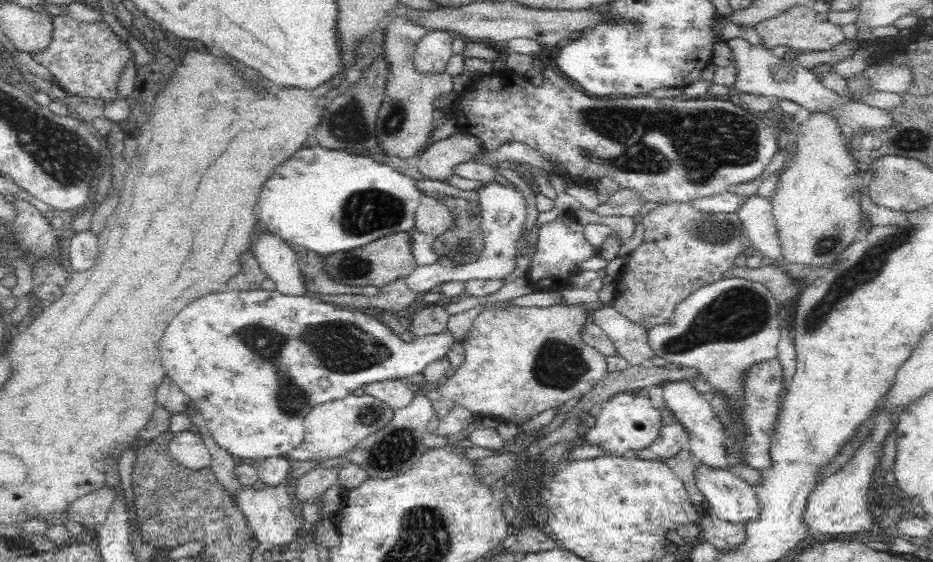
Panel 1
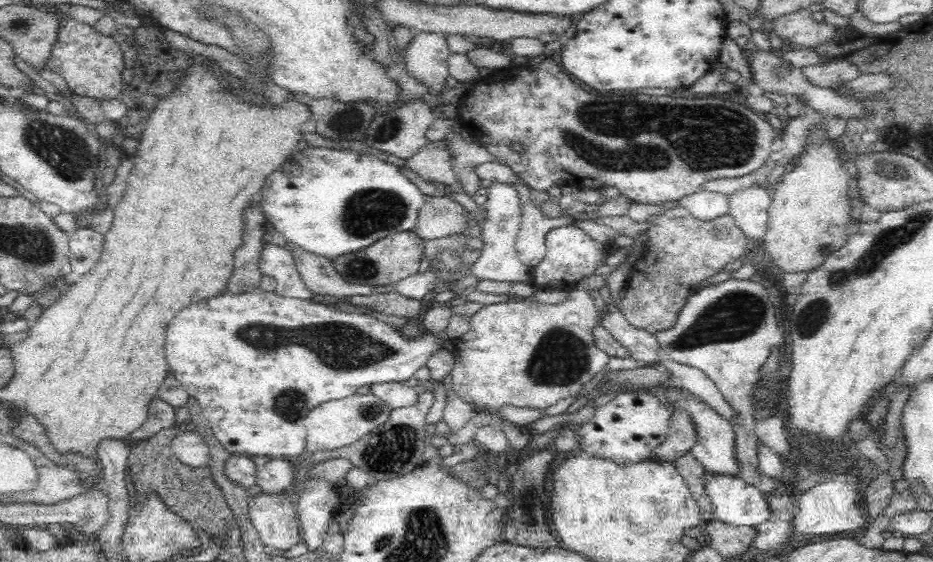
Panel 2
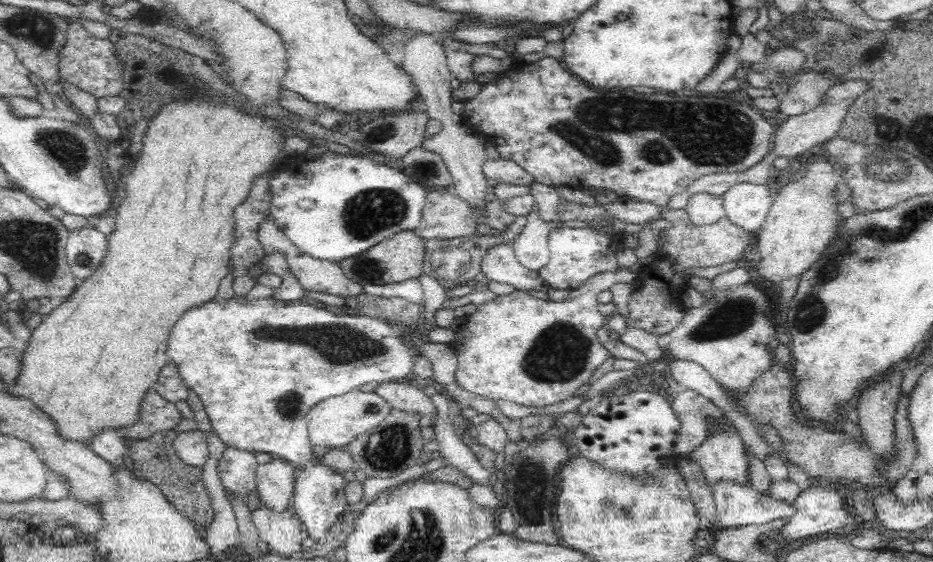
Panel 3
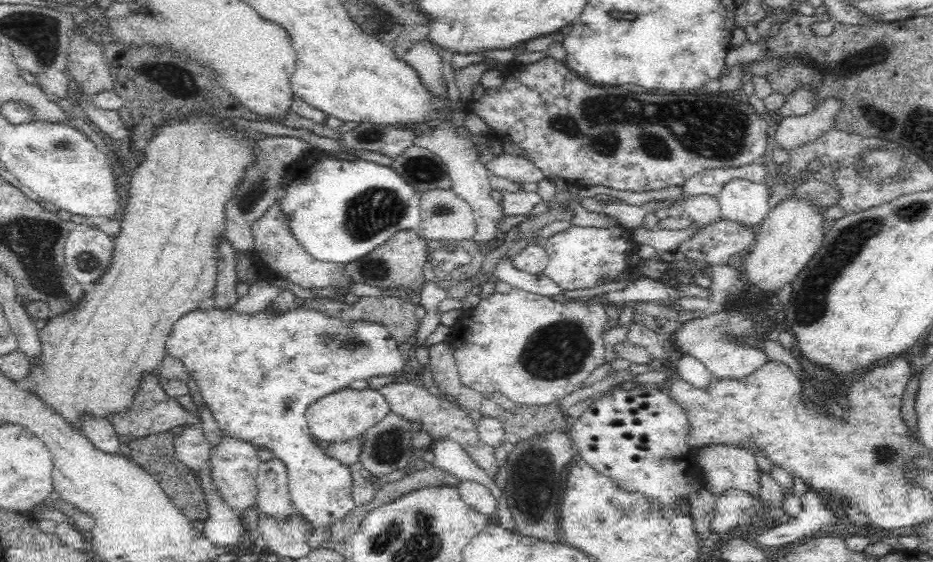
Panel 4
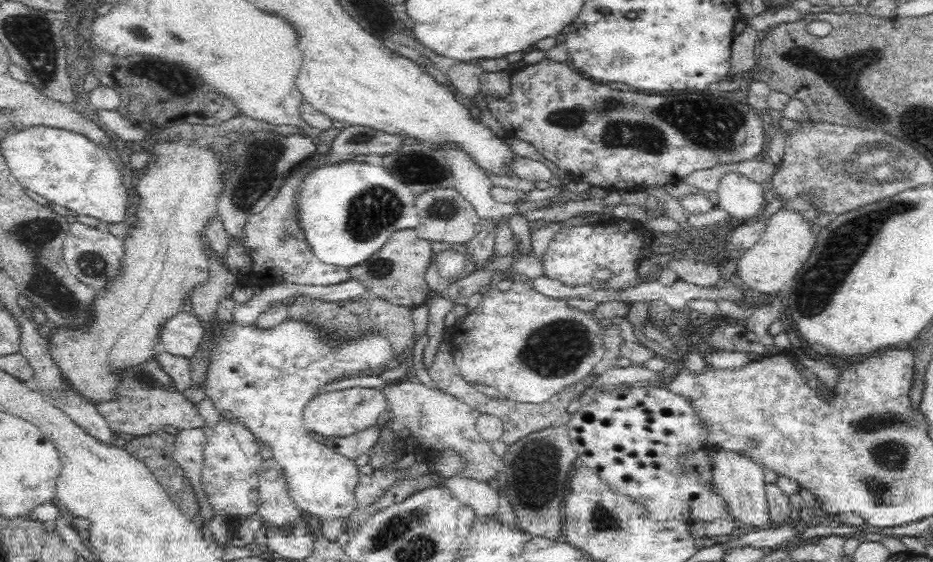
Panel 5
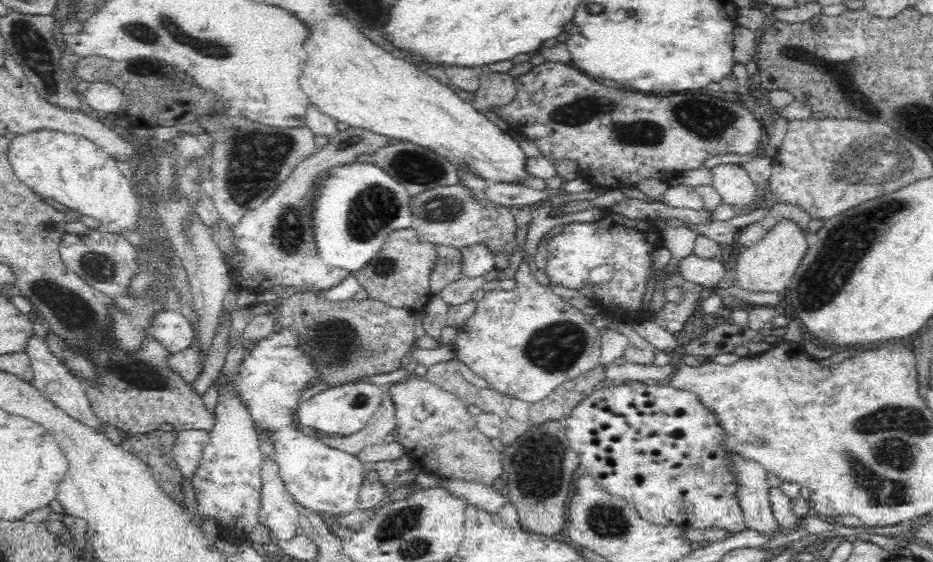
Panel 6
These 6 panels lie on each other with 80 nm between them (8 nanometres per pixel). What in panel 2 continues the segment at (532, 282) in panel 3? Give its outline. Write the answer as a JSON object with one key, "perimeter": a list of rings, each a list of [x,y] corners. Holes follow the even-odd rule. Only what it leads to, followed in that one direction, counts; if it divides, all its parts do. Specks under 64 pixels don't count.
{"perimeter":[[[492,183],[487,192],[487,200],[483,204],[485,219],[482,223],[482,241],[484,246],[480,258],[472,266],[472,275],[480,280],[492,282],[516,282],[530,284],[532,267],[526,266],[519,258],[515,249],[515,238],[521,221],[521,207],[518,190],[511,184]]]}

